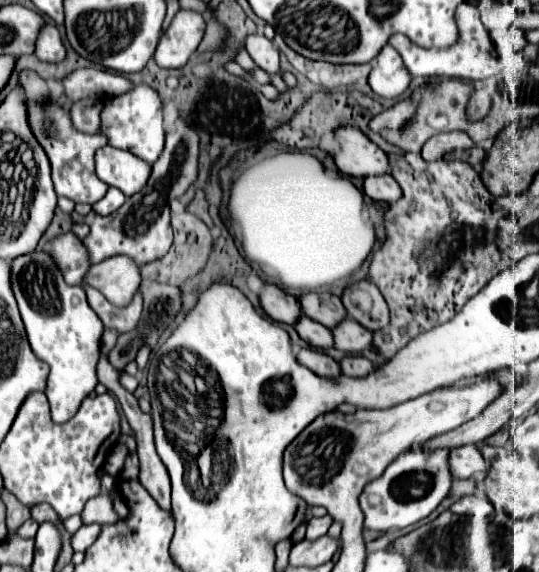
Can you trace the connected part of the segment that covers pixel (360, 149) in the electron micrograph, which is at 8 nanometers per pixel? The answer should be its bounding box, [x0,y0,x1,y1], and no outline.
[334,126,388,178]

